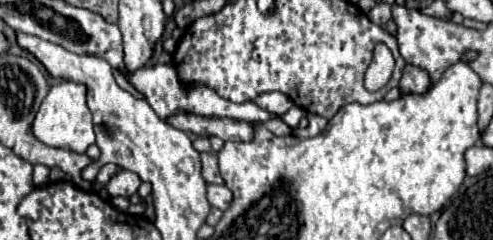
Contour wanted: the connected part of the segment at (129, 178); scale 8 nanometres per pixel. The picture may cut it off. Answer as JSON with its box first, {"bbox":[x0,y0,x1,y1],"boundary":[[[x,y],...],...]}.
{"bbox":[107,171,141,197],"boundary":[[[119,171],[107,183],[107,191],[111,197],[131,197],[137,193],[139,185],[141,185],[139,175],[131,173],[131,171]]]}

